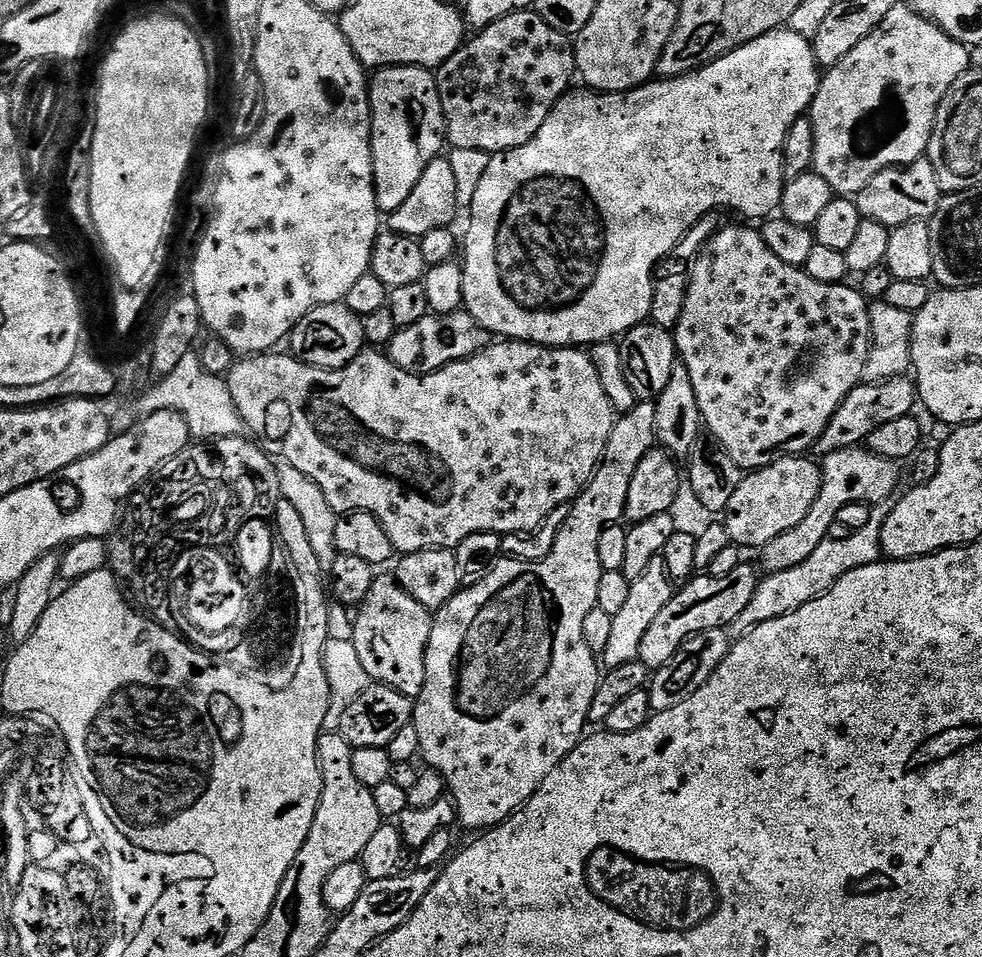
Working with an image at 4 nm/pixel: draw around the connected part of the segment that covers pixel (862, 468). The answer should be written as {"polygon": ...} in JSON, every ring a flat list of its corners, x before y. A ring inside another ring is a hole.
{"polygon":[[864,446,838,450,834,454,823,457,820,496,814,502,810,514,806,514,806,518,802,518,798,526,794,526,786,534,764,545,762,555,764,555,765,569,763,568,763,571,768,574,781,572,790,566,798,566,798,562,806,562,806,558,810,558,810,554,814,554,814,550,818,550,818,546,822,546,822,542,833,535,832,528,837,527,838,510,842,510,842,506,847,504,871,506,891,501,897,495,900,468,901,465,897,461,887,460]]}

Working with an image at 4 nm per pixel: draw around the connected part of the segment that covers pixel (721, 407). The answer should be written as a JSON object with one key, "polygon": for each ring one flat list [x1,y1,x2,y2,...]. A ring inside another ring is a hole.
{"polygon":[[725,223,708,239,708,243,700,249,699,256,692,261,688,274,688,290,686,306,682,308,682,318,677,322,674,335,676,338,676,355,679,363,686,366,686,374,690,374,690,382,694,385,694,398,698,398,698,410,705,429,710,431,711,439,717,440,734,458,741,470,765,468,787,456,798,456,815,449,818,438,826,430,830,418,842,406,842,402,865,379,868,370,868,355,872,349,872,331,870,330,869,301,863,292,855,287,848,288,847,283,827,284,814,282,810,274,803,268,786,266,782,258,774,255,774,250,766,246,763,231,752,228,739,228,736,224]]}

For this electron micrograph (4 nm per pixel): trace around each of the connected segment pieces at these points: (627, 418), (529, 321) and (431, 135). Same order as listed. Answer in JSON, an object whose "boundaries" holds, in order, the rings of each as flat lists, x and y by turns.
{"boundaries":[[[652,402,637,403,636,407,623,413,617,419,610,434,610,442,606,442,606,450,600,459,600,466,592,475,592,481,584,487,583,492,572,504,572,513,570,518,566,518,558,534,558,542,554,542,554,550,550,550,550,554,538,562,501,558,477,579,480,580,477,584,472,584,469,588,468,585,461,587,460,591,454,594,454,598,446,602,446,606,435,609,430,642,426,646,426,678,420,695,414,700,412,723,418,730,420,756,422,760,425,760,423,763,433,768,438,774,442,774,447,795,456,806,456,819,459,827,487,830,495,828,497,824,503,824,509,816,513,816,515,812,523,808,526,801,542,786,542,782,546,782,548,775,584,739,586,735,584,727,589,727,590,724,588,718,590,702,594,702,594,694,602,679,602,668,598,663,598,657,590,650,590,646,586,646,586,638,582,635,582,622,586,622,586,614,590,614,590,610,596,607,598,598,598,582,602,571,598,562,598,538,602,538,602,530,624,520,624,507,630,491,630,478,634,478,634,470,638,470,638,462,646,458,646,454,656,443,656,405]],[[785,26,775,28,773,32,762,34,762,38,754,38,754,42,746,42,742,46,735,48,730,54,726,54,706,66,695,68,693,72,687,72,685,76,656,78,644,84,641,88,634,88,630,92,569,91,568,95,562,97,554,106,554,110,550,110,546,122,542,122,542,130,538,130,538,134,534,134,534,138,530,138,530,142,526,142,526,146,518,146,514,150,495,153,492,156,490,166,486,166,486,175,482,178,478,191,474,193,474,206,472,207,472,217,470,218,470,234,466,234,466,238,462,242,462,256,464,252,464,260,462,259,462,267,464,269,464,308,493,337,505,340,524,340,527,344,543,344,546,348,575,348,577,346,607,344,623,337,624,333,630,329,637,328,638,325,645,323,652,315,652,303,654,302,652,281,656,268,663,260,668,259,672,255,673,250,680,245,685,234,703,216,713,215,717,210,720,210,716,208,733,208,734,211,741,212,744,216,753,216,757,222,763,222,779,209,780,199,784,193,784,185,786,183,784,179,784,143,790,134,790,126,794,126,794,122,798,122,798,118,811,109,814,98,820,89,821,79,822,69,816,62,811,39,803,37,802,34,794,33,789,27]],[[409,64,381,68,371,77,370,106,372,107,372,161,374,162,374,186,376,201,381,213,391,214,410,198,414,186,422,182,422,174,430,162,441,155,440,147,445,147,444,115,438,94,435,75,429,69,415,68]]]}

